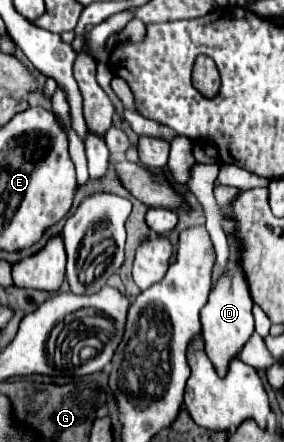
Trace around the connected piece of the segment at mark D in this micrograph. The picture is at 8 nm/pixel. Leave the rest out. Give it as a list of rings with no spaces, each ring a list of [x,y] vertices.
[[[226,215],[224,219],[224,229],[228,231],[228,263],[226,267],[222,267],[222,275],[218,277],[214,289],[210,291],[210,297],[202,309],[202,335],[206,341],[206,355],[208,359],[214,363],[216,371],[220,375],[224,375],[228,371],[228,363],[232,361],[232,357],[238,355],[238,351],[246,345],[248,337],[254,331],[254,317],[252,317],[252,295],[248,293],[248,279],[244,277],[242,269],[240,269],[240,253],[244,251],[244,245],[240,241],[240,235],[236,233],[234,227],[234,217]]]

